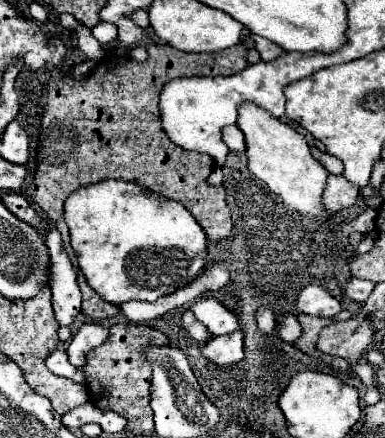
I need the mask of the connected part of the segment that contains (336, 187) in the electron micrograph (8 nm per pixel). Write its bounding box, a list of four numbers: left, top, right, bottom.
[323,176,359,214]

